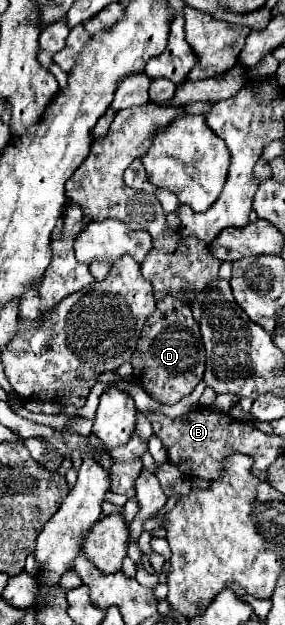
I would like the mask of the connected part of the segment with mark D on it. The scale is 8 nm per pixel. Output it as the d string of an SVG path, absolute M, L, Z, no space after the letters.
M163 298L155 302L155 312L145 320L131 364L133 376L141 380L149 396L161 404L177 404L183 396L195 390L195 386L203 380L205 350L189 304L177 302L177 298Z

